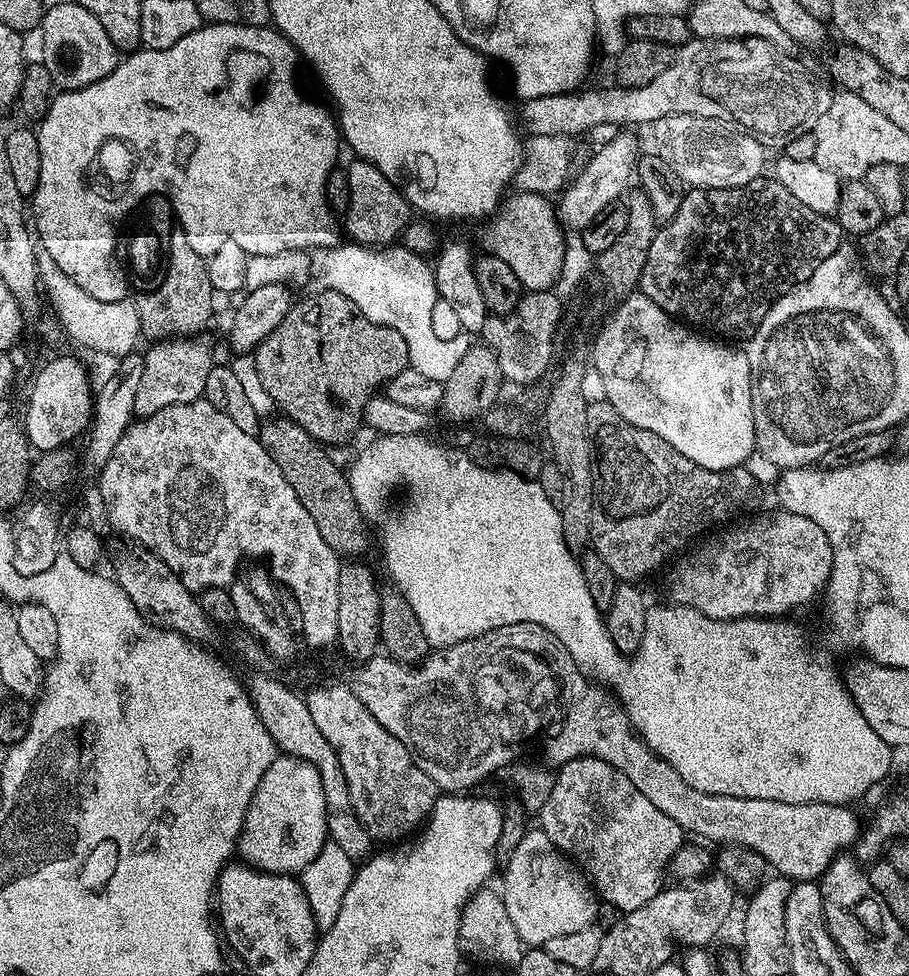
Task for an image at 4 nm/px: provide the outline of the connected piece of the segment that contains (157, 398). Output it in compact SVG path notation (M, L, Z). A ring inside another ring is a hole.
M172 338L155 341L146 351L142 383L135 399L136 416L153 416L166 406L189 404L203 393L208 369L213 367L212 352L204 338Z

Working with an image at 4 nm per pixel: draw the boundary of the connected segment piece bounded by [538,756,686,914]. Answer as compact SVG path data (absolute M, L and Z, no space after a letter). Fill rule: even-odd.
M579 756L577 760L571 760L559 765L554 790L550 790L550 798L546 798L546 806L542 806L542 810L538 814L538 820L540 820L540 824L538 824L539 831L544 832L546 838L550 838L550 842L554 842L557 850L571 858L583 869L593 889L598 893L599 899L606 903L612 903L624 914L638 910L643 904L649 904L662 891L662 885L665 883L665 881L663 882L664 872L666 876L666 869L671 865L672 855L679 848L684 847L686 843L686 834L680 829L678 822L674 822L674 818L669 818L666 814L662 814L662 810L658 810L658 806L650 803L636 789L634 782L630 782L630 778L626 778L626 774L622 774L617 768L610 766L604 760L599 760L596 756Z

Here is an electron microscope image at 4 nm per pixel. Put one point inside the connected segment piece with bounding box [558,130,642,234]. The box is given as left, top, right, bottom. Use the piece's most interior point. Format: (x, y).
(600, 184)

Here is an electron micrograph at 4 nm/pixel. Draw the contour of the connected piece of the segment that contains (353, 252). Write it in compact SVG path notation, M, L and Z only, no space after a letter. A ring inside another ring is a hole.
M341 242L334 248L323 249L317 256L320 257L312 272L312 292L342 294L375 324L398 330L408 347L409 365L418 370L418 374L426 374L426 378L441 382L454 374L458 362L462 362L474 340L468 334L458 335L452 341L434 334L430 313L438 299L436 274L433 265L429 261L427 264L421 253L403 246L361 246L355 242Z

